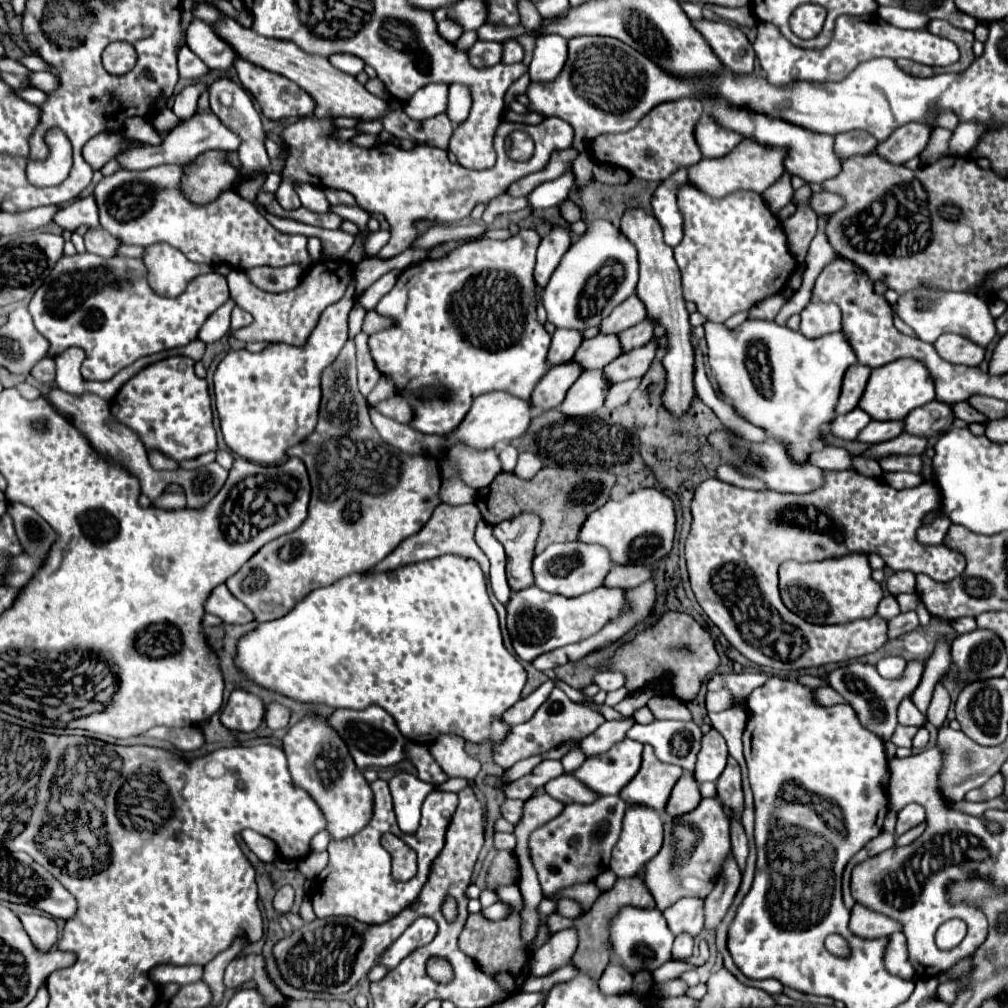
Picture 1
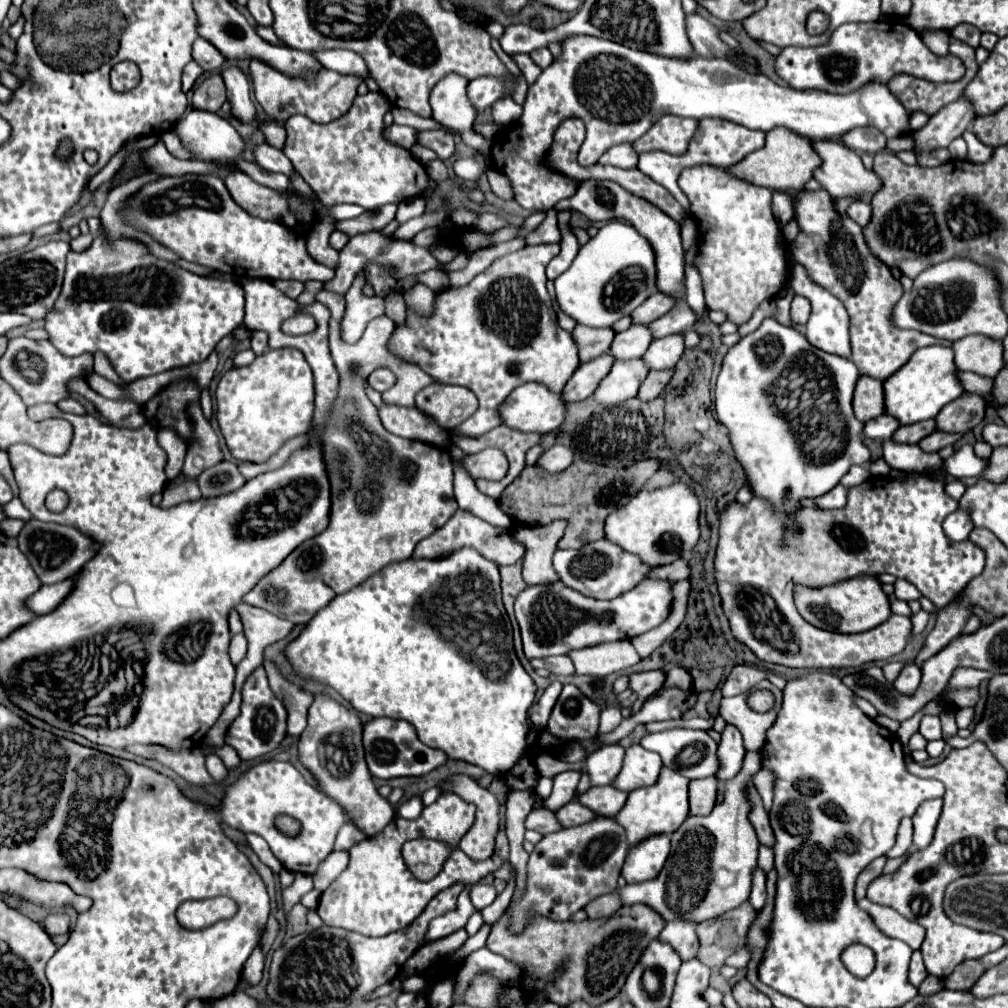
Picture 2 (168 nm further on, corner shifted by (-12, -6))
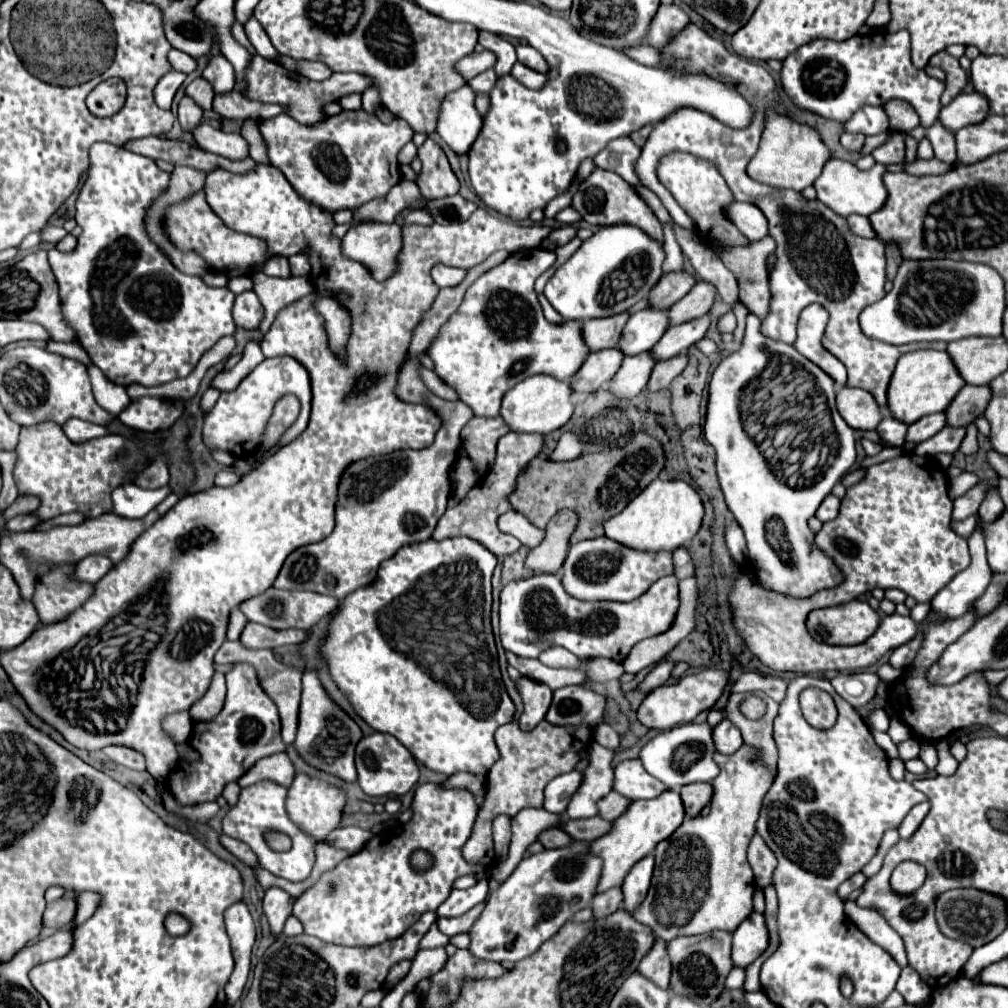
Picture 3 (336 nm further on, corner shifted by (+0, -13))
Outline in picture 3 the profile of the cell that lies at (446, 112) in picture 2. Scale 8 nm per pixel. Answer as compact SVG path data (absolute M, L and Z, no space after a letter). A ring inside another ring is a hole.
M464 85L446 95L440 107L436 133L448 143L452 151L466 153L476 141L482 127L482 117L474 107L474 91Z

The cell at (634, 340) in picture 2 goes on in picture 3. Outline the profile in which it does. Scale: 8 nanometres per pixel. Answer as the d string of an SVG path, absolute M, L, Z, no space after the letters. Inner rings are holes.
M662 309L638 311L626 323L618 349L624 355L636 355L642 351L650 351L662 339L668 327L670 327L668 311L662 311Z

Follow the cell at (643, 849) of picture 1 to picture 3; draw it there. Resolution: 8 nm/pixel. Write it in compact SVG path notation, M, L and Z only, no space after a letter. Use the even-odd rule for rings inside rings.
M648 855L644 859L640 859L640 863L636 863L632 867L632 871L628 873L628 877L624 879L622 891L624 891L624 909L626 911L636 911L638 905L644 901L648 887L650 887L650 879L652 879L652 871L654 871L654 857Z

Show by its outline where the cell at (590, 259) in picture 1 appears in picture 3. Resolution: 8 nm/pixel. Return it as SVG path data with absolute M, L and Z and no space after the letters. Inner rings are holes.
M610 225L600 227L590 239L586 239L580 249L562 265L556 269L556 273L548 279L544 287L544 297L550 301L550 305L564 317L564 319L594 319L594 317L610 317L618 315L626 309L630 309L640 299L648 297L650 289L658 283L662 277L662 263L666 259L664 247L660 241L648 237L642 229L636 225Z

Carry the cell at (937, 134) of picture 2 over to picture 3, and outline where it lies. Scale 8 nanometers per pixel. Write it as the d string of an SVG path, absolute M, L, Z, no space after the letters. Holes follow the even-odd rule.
M960 93L950 105L942 107L938 121L950 131L958 131L966 125L984 121L988 115L988 101L978 93Z

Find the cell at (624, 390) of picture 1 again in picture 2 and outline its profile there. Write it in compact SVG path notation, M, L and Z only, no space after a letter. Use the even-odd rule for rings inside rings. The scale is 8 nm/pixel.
M666 370L666 372L650 372L646 376L646 380L644 380L644 384L640 384L636 398L638 400L644 400L644 402L658 398L664 392L664 388L670 382L670 378L672 378L672 370Z

